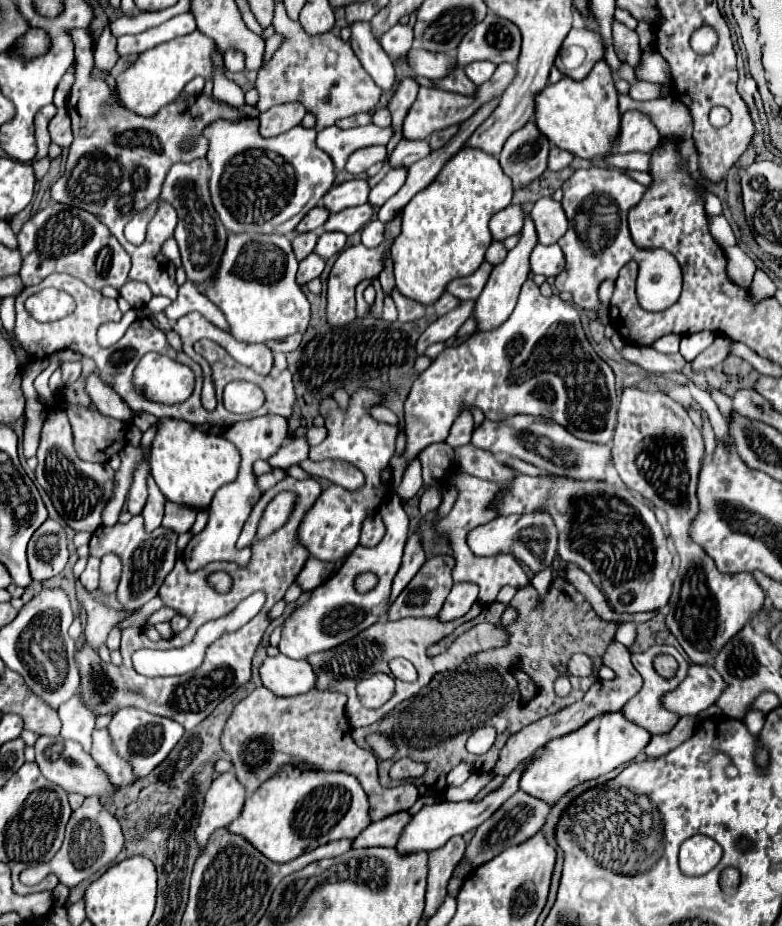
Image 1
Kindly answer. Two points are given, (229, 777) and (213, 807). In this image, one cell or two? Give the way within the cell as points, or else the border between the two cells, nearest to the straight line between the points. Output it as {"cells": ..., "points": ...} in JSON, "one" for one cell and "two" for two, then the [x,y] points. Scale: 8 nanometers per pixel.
{"cells":"one","points":[[221,793],[217,810]]}

